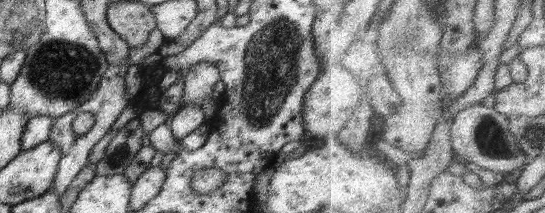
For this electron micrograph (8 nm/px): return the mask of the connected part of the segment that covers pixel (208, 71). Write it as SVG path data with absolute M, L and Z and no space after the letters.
M197 63L186 72L182 101L186 106L201 106L206 98L212 97L213 89L220 80L220 70L214 63Z

